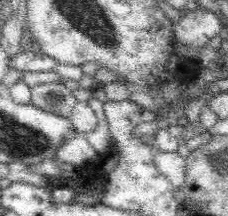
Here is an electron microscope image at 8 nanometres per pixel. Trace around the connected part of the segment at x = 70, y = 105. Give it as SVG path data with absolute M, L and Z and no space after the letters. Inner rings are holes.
M43 83L30 89L32 103L35 106L60 117L69 118L78 102L73 91L62 83Z

